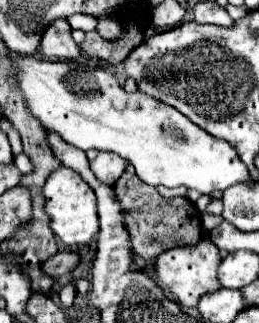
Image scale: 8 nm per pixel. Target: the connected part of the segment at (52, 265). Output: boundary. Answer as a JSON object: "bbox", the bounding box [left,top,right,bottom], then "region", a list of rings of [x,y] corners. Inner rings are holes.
{"bbox":[43,252,79,276],"region":[[[57,252],[47,262],[43,262],[43,270],[49,276],[63,276],[63,274],[73,272],[77,268],[77,264],[79,264],[79,254],[75,254],[75,252]]]}

